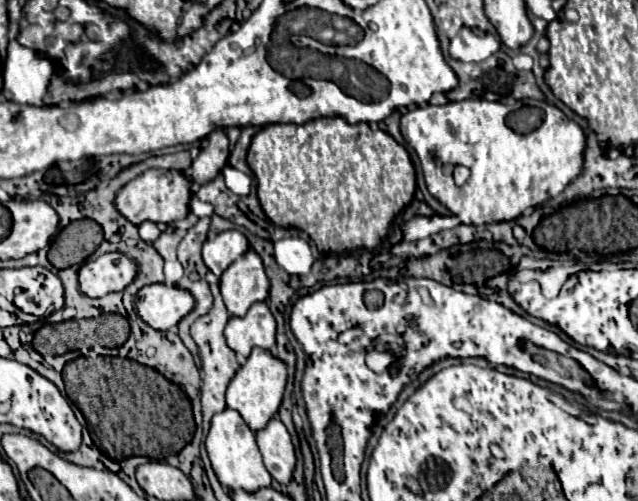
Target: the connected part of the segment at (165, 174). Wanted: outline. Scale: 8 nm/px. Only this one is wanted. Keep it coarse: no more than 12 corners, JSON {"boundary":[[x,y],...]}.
{"boundary":[[147,169],[115,205],[131,223],[189,215],[191,179]]}

